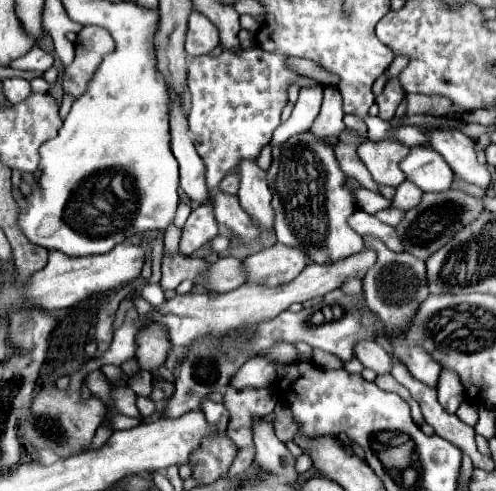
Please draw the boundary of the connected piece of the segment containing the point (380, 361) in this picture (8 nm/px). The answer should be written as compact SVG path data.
M362 339L362 341L356 343L356 349L354 349L354 351L356 351L356 359L358 359L364 367L376 371L378 375L390 371L392 359L390 359L390 355L388 355L376 341L370 341L370 339L366 341L366 339Z

